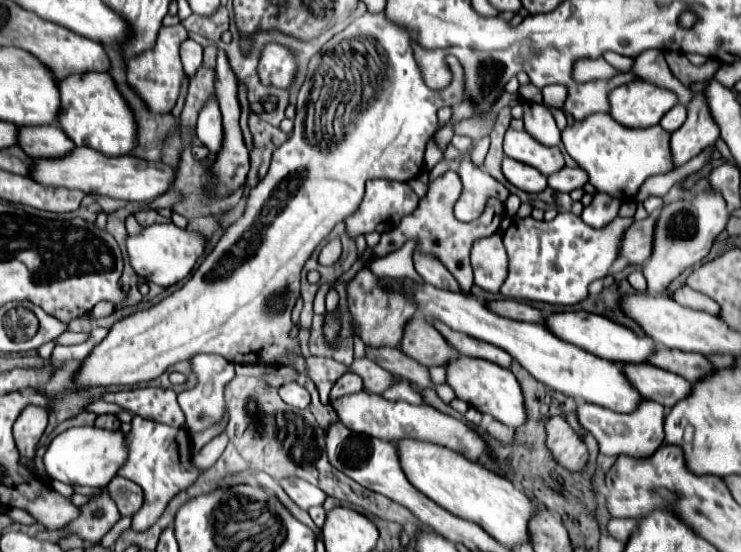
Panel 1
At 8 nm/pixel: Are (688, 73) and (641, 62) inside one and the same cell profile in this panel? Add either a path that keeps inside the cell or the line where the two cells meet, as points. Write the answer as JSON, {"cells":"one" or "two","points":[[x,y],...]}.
{"cells":"two","points":[[664,51],[671,72],[685,86],[689,87]]}

